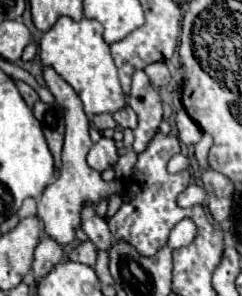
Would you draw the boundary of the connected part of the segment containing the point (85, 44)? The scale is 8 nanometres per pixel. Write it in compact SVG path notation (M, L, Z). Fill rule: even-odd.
M62 16L40 40L42 64L52 66L76 90L88 116L116 112L126 106L126 96L118 82L116 64L102 34L104 28L98 20L82 18L80 22L76 22L70 16Z

